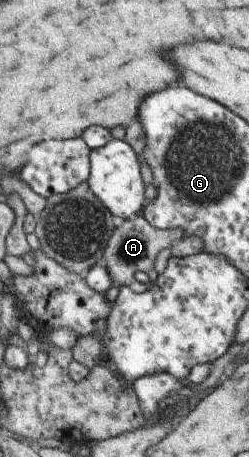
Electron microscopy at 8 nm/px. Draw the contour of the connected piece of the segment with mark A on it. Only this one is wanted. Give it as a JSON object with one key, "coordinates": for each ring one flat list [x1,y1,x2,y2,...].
{"coordinates":[[138,213,135,217,124,220,120,227,116,227,112,231,112,237,108,241,106,251,104,251,104,263,108,267,108,273,112,277,112,287,106,291,106,299,114,301,118,297,119,291,124,286,129,286,135,279,134,275,138,271,149,273,154,269,154,259,158,257,158,253,162,249,168,249,173,246,175,242,185,236,183,229,158,229,152,227,142,213]]}

